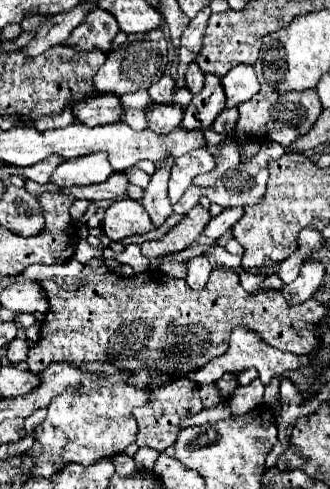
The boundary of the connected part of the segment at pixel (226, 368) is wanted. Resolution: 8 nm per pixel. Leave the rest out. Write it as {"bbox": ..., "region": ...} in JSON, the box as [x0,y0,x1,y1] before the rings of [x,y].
{"bbox":[186,326,314,386],"region":[[[236,326],[232,330],[232,336],[230,336],[230,348],[222,356],[210,360],[206,366],[202,366],[202,368],[198,368],[194,372],[188,372],[186,378],[190,378],[192,382],[198,382],[202,386],[202,384],[212,384],[214,380],[222,378],[224,372],[242,372],[242,370],[248,370],[248,368],[256,368],[258,374],[260,374],[262,384],[268,384],[272,378],[282,378],[284,372],[308,366],[312,360],[314,360],[314,354],[298,356],[298,354],[290,354],[290,352],[280,352],[280,350],[268,346],[266,342],[262,342],[254,332],[250,332],[250,330],[242,328],[242,326]]]}

